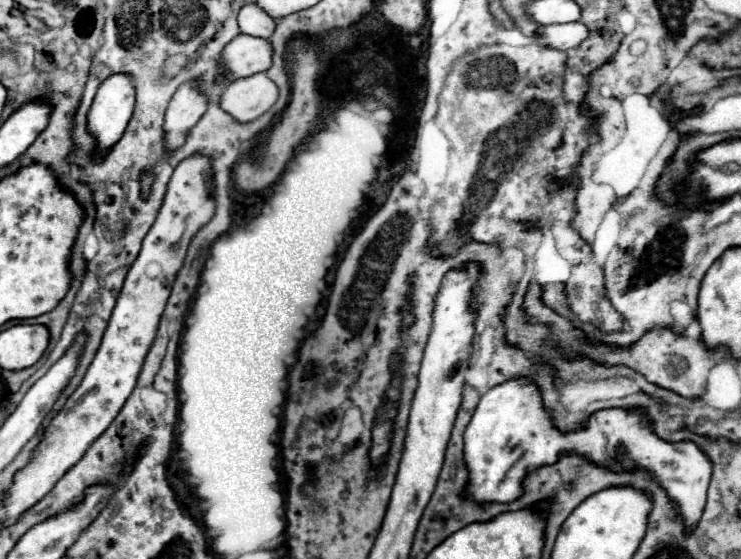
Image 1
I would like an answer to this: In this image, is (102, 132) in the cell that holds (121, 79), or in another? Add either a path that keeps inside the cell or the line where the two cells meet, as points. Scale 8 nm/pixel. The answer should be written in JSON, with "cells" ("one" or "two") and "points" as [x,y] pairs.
{"cells":"one","points":[[107,106]]}

